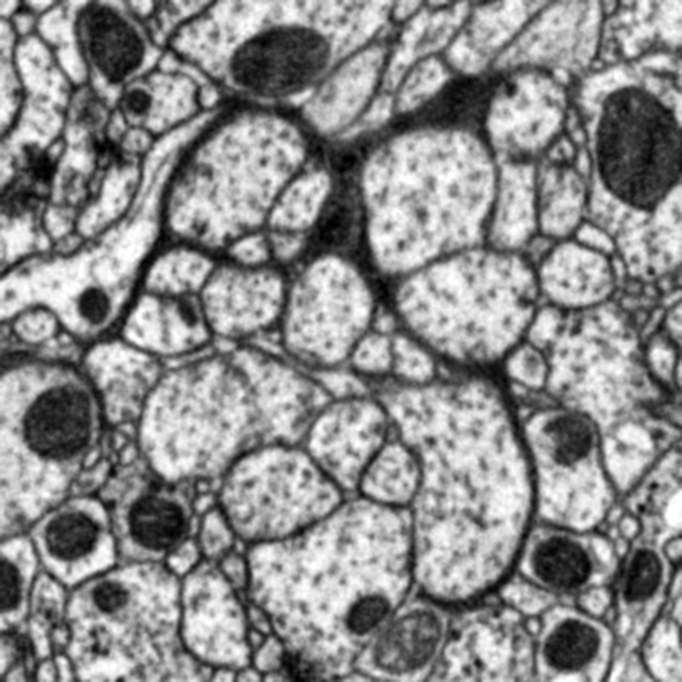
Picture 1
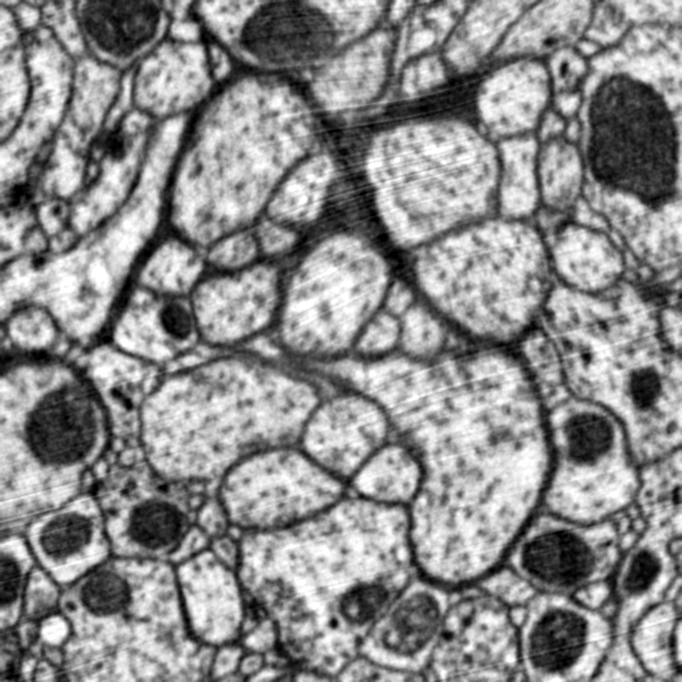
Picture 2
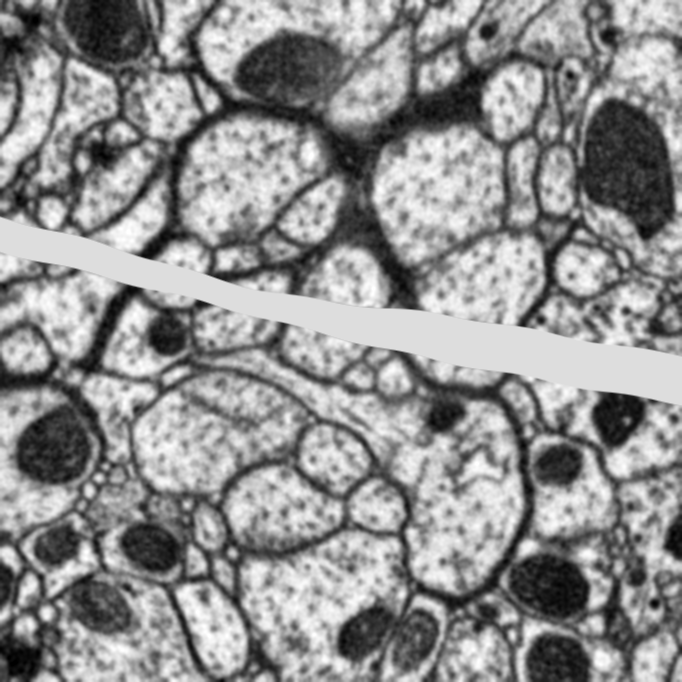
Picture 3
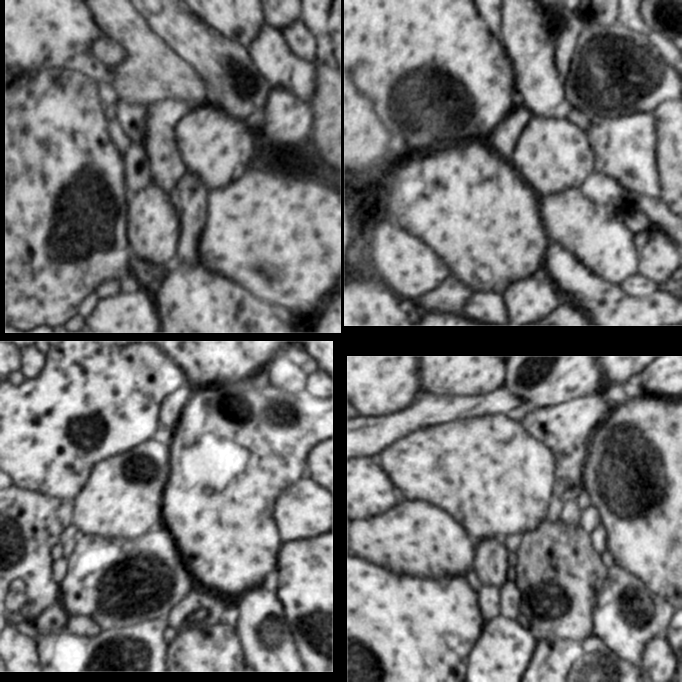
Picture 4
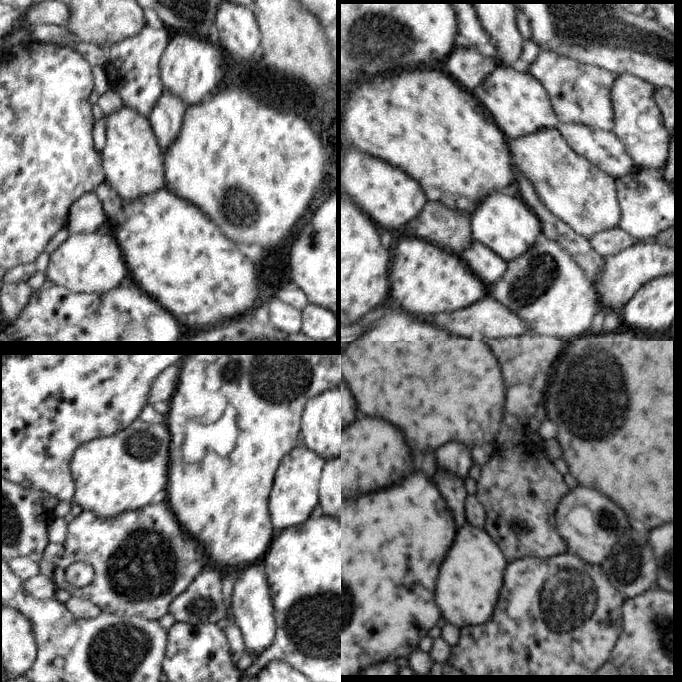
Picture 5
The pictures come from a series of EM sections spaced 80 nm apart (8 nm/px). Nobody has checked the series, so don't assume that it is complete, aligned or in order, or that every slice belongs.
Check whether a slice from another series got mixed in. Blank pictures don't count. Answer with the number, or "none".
none

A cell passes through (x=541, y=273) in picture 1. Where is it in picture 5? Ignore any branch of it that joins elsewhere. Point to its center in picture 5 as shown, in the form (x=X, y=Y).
(x=85, y=262)

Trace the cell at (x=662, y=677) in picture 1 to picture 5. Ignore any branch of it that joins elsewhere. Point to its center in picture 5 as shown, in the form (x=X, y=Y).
(x=14, y=638)

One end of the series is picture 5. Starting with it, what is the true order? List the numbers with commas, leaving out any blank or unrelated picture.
5, 4, 3, 2, 1

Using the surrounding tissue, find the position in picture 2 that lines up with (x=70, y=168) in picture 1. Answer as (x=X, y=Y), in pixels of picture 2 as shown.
(x=73, y=159)

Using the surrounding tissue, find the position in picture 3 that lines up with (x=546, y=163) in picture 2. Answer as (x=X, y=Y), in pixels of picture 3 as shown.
(x=547, y=182)

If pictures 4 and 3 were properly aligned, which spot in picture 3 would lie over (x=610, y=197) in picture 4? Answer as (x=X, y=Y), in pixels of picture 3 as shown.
(x=105, y=140)

